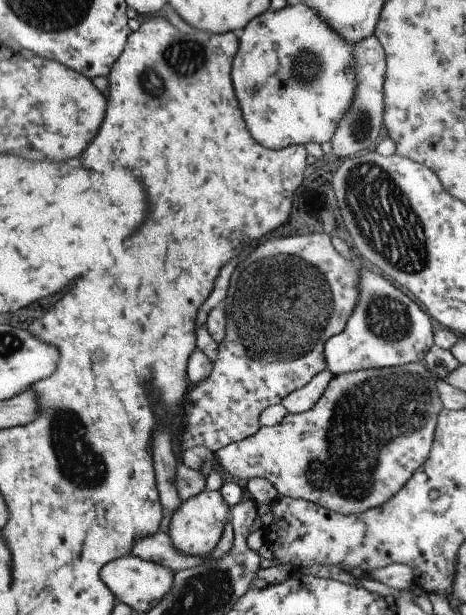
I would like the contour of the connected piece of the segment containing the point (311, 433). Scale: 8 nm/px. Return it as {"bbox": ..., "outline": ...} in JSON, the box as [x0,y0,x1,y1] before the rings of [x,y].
{"bbox":[214,362,444,514],"outline":[[[410,362],[389,368],[358,370],[357,372],[334,376],[328,382],[322,397],[318,399],[312,409],[299,414],[287,414],[279,424],[275,426],[262,426],[254,435],[248,436],[242,441],[228,444],[215,452],[214,455],[217,459],[218,468],[219,470],[224,469],[226,473],[230,473],[236,480],[244,479],[244,481],[248,481],[252,477],[264,477],[264,479],[268,479],[274,485],[280,496],[308,500],[339,514],[363,514],[365,511],[380,507],[383,503],[392,499],[410,481],[413,473],[428,461],[430,450],[433,446],[438,416],[444,409],[443,401],[437,388],[437,381],[440,380],[434,372],[431,372],[425,366],[424,362]]]}

